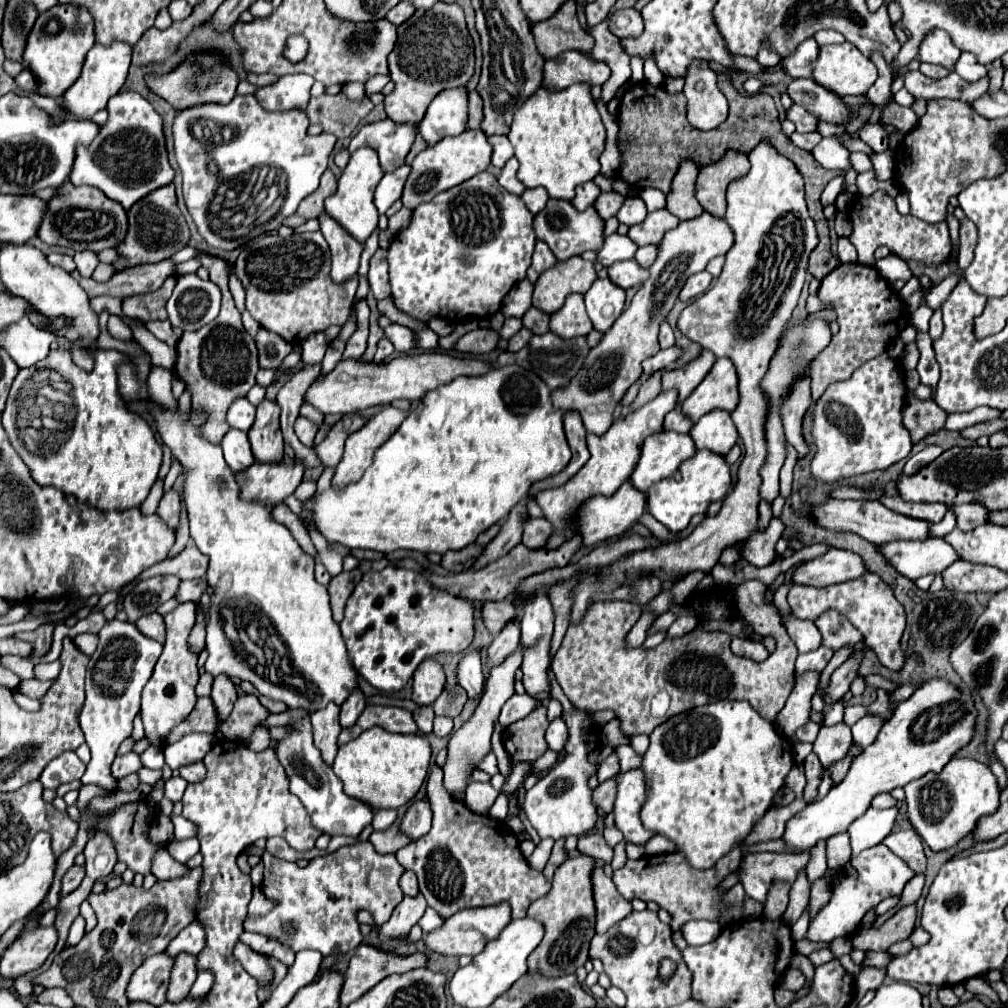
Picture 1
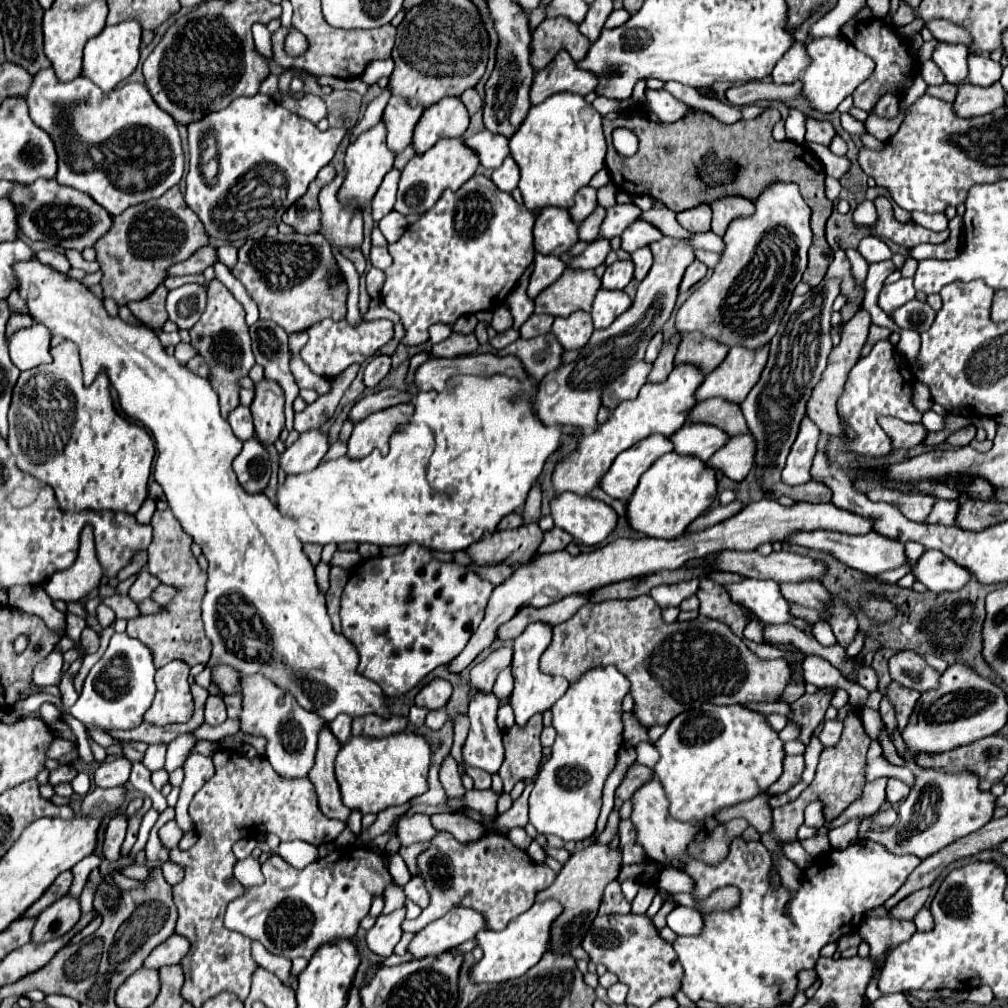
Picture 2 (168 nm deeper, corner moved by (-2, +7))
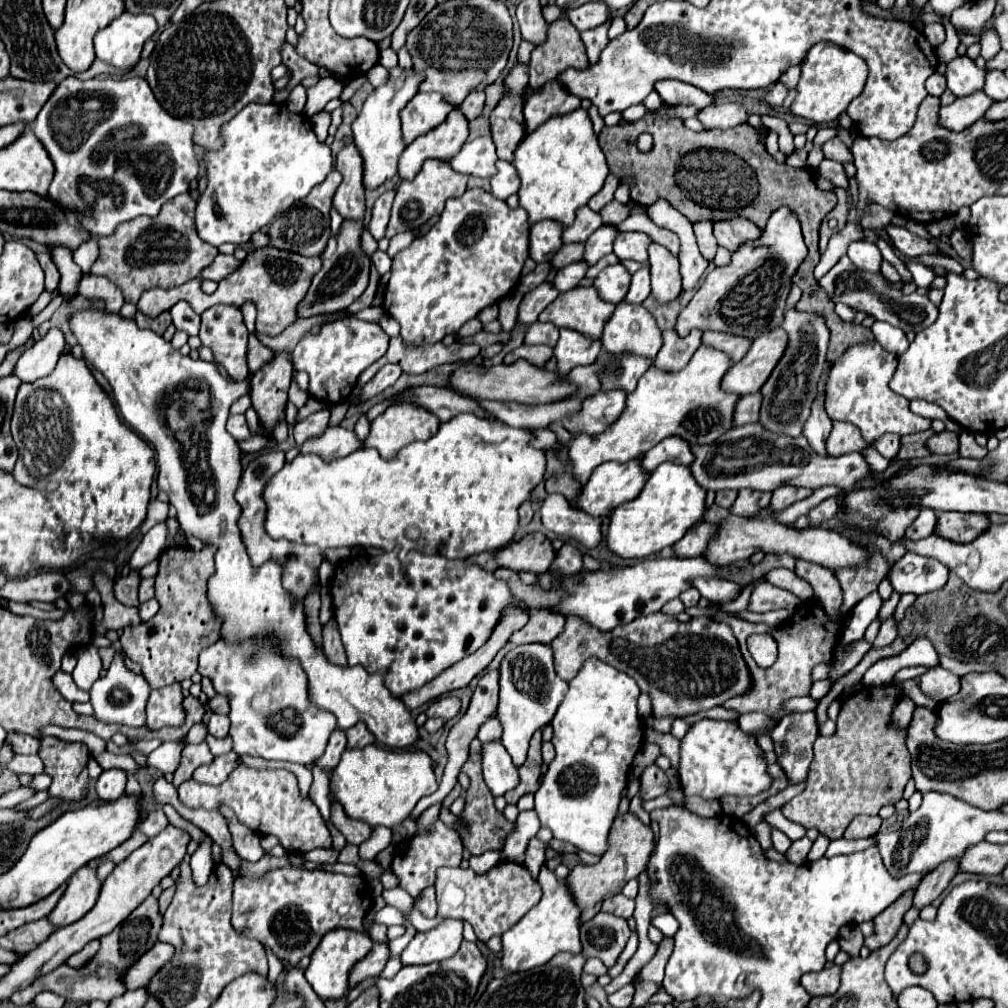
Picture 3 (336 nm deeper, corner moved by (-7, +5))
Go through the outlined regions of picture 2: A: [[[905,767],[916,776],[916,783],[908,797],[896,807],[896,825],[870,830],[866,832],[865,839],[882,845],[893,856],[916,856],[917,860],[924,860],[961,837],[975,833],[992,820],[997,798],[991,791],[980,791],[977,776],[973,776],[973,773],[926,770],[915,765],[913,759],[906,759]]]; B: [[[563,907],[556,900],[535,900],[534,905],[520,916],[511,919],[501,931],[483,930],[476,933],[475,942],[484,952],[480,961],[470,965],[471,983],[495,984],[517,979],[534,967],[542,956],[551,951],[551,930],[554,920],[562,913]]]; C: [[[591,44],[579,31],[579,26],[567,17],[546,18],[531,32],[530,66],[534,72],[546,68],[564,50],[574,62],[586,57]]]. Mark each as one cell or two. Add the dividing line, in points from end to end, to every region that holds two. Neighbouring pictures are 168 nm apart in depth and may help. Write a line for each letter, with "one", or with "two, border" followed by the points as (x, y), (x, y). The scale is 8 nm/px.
A: one
B: one
C: one

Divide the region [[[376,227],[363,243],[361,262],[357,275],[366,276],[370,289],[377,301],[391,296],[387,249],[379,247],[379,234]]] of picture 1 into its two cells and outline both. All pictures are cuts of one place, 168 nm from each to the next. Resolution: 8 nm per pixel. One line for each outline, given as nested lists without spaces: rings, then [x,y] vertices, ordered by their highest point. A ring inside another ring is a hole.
[[[376,227],[376,229],[372,231],[372,234],[370,235],[370,237],[367,238],[366,241],[363,243],[361,262],[360,262],[357,275],[362,275],[364,277],[365,276],[367,277],[369,272],[370,260],[379,247],[380,232],[381,232],[380,228]]]
[[[378,247],[370,260],[367,279],[377,301],[391,296],[387,249]]]

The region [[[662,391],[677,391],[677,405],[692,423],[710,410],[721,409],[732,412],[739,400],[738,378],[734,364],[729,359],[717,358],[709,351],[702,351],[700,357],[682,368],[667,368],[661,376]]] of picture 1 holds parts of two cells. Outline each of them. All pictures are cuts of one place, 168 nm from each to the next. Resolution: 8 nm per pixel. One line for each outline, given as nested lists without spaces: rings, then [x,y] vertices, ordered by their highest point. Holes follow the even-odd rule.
[[[704,350],[700,357],[689,362],[687,366],[677,369],[667,368],[663,371],[661,376],[662,391],[672,389],[677,391],[676,408],[680,408],[684,400],[700,384],[700,381],[704,380],[706,374],[710,372],[712,366],[716,363],[716,360],[716,356]]]
[[[717,358],[704,380],[684,400],[680,409],[692,423],[710,410],[732,412],[739,400],[738,378],[729,359]]]

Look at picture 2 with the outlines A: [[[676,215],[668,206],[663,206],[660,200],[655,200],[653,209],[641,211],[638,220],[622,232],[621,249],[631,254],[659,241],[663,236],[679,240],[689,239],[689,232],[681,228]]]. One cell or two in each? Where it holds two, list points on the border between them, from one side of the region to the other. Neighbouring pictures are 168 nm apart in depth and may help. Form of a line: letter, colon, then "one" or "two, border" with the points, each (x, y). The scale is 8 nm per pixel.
A: two, border (638, 220), (646, 220), (663, 235)

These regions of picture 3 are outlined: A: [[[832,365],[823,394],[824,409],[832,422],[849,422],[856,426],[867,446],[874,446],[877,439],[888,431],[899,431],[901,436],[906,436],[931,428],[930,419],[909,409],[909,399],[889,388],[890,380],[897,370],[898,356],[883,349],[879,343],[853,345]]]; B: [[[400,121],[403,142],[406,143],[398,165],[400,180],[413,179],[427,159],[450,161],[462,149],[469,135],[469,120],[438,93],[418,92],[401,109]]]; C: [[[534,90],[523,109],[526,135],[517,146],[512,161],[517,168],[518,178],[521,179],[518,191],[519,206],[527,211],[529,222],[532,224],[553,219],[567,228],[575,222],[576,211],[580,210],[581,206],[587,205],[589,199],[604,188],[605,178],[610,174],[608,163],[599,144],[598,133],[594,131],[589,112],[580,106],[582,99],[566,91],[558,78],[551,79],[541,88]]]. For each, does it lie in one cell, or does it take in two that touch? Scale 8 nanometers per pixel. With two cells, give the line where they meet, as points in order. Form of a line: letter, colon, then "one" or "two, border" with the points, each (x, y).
A: one
B: two, border (453, 107), (441, 122), (427, 132), (420, 134), (406, 145)
C: two, border (580, 106), (567, 113), (555, 114), (547, 118), (526, 134)

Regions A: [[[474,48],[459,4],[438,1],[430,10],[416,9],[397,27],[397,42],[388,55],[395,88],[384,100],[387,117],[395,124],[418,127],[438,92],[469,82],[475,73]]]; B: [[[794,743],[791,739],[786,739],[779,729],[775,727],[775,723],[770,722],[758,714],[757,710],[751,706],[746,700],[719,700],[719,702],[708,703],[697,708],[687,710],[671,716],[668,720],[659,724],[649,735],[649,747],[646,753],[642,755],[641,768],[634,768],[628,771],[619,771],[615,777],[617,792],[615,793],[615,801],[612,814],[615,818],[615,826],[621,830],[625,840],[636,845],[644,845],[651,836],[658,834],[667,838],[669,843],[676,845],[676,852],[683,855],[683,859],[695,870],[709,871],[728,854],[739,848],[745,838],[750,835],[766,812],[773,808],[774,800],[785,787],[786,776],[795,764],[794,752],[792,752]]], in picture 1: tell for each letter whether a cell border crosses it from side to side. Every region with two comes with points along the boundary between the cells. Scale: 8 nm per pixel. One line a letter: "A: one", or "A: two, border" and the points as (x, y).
A: one
B: two, border (641, 768), (644, 781), (644, 798), (638, 812), (639, 820), (644, 827), (655, 833)

